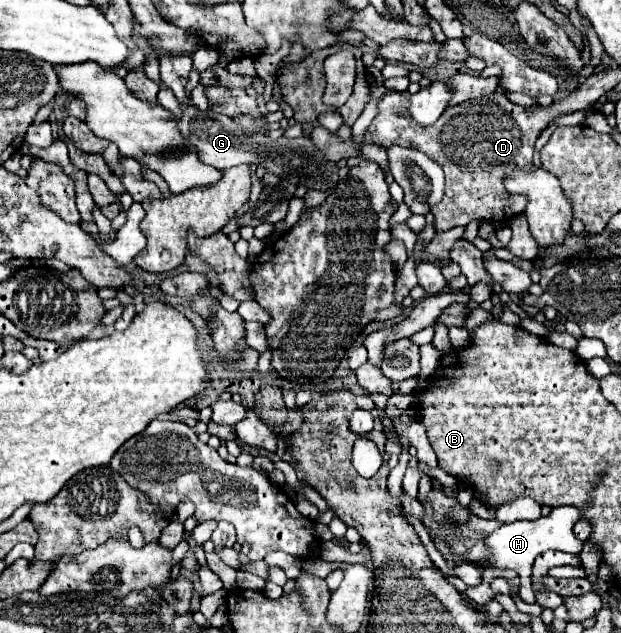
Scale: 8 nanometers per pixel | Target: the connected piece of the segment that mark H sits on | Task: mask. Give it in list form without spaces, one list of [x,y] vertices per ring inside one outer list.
[[[554,507],[552,513],[546,515],[546,517],[540,517],[540,519],[534,519],[534,521],[514,521],[514,523],[502,525],[500,529],[496,529],[486,539],[486,547],[490,551],[486,567],[492,567],[492,569],[514,569],[520,575],[519,597],[528,604],[536,603],[531,579],[534,559],[540,553],[548,551],[548,549],[578,555],[582,551],[584,543],[576,539],[576,535],[572,533],[572,527],[580,519],[584,519],[584,513],[578,507]]]

